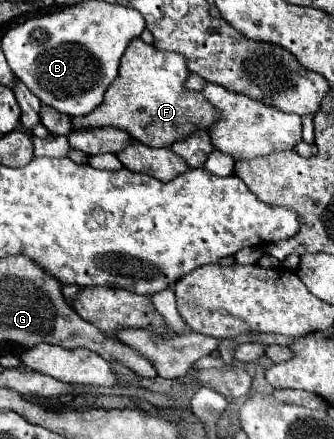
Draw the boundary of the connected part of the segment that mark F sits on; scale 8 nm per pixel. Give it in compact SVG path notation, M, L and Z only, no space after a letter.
M136 38L126 48L126 54L120 60L118 78L106 90L102 106L98 106L88 116L74 118L72 124L74 126L94 126L94 128L98 128L98 126L102 126L102 128L106 128L106 126L122 128L130 136L134 136L136 140L140 140L142 144L152 146L152 148L172 146L174 142L188 138L190 134L196 134L200 130L210 132L212 122L218 122L218 110L214 110L214 106L210 106L210 102L206 102L202 92L194 92L194 90L184 88L184 82L188 80L188 76L190 76L190 70L188 70L188 64L186 64L186 56L176 54L176 52L162 52L156 46L144 44L140 38Z

